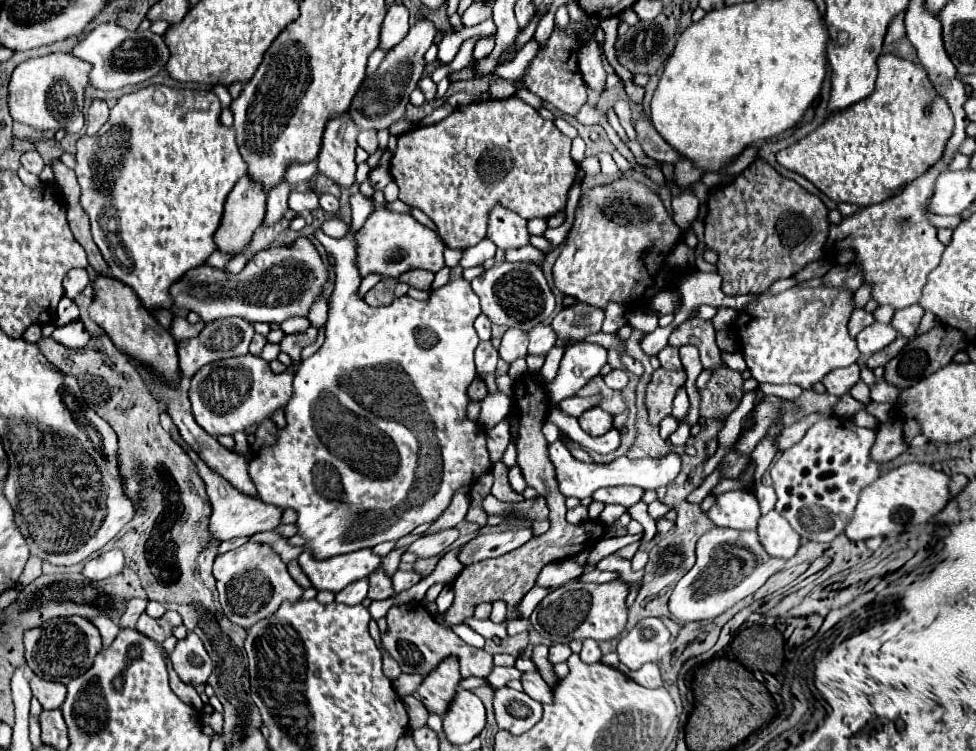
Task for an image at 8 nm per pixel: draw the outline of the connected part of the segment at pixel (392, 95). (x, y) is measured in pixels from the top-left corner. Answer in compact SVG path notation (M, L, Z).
M419 19L415 25L411 25L407 37L395 45L383 59L383 63L377 67L377 71L369 77L365 77L361 89L353 97L353 103L349 107L349 113L359 129L387 129L395 121L399 121L405 115L405 107L409 103L411 91L417 87L423 67L425 67L425 51L433 45L437 29L429 19Z

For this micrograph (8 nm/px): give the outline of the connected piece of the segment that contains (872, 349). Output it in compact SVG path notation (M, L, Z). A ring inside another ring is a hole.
M875 321L873 325L865 327L855 339L857 339L857 345L859 345L859 351L863 357L869 357L877 351L881 351L883 347L887 347L889 343L893 343L897 339L897 331L891 327L891 325L885 325L885 323L879 323Z

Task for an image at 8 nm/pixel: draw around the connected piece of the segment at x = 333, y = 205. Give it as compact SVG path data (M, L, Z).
M323 193L319 201L321 201L321 209L325 209L327 213L335 213L339 209L339 199L331 193Z

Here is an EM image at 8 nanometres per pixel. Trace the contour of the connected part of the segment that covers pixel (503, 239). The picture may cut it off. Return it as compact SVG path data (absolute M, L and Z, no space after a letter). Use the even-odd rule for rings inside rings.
M493 207L487 217L487 239L503 251L523 247L529 243L527 221L505 207Z

